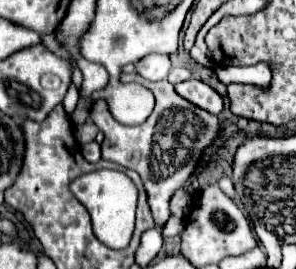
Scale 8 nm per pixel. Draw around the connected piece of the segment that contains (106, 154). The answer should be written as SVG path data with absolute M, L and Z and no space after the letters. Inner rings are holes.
M122 74L122 82L140 82L148 90L154 92L156 106L154 106L154 112L148 116L148 120L144 122L144 126L132 128L132 126L124 126L124 124L116 122L108 110L106 100L94 102L90 118L106 136L102 142L102 158L108 162L116 162L124 168L136 170L140 174L144 188L148 192L148 204L152 208L156 226L162 228L166 224L166 220L170 218L168 202L170 202L172 194L188 184L190 176L196 172L196 168L202 160L204 150L208 146L212 146L212 142L220 136L222 120L216 114L200 110L198 106L194 106L188 100L184 100L182 96L178 96L174 86L168 80L150 82L138 74ZM192 114L194 114L194 122L200 124L200 128L196 132L194 132ZM188 132L194 132L194 144L192 144L192 140L188 140Z

